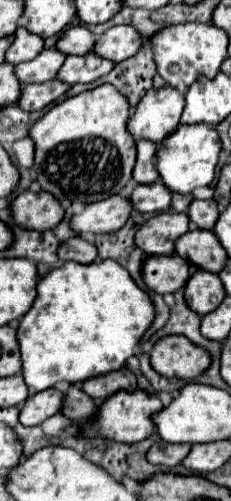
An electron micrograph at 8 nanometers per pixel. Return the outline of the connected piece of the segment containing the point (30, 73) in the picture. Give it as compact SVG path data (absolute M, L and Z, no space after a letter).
M44 49L36 59L16 65L16 75L22 85L28 83L46 83L54 79L64 65L66 55L58 49Z

